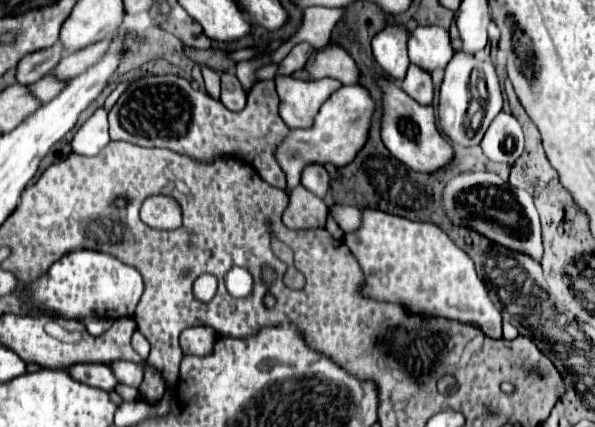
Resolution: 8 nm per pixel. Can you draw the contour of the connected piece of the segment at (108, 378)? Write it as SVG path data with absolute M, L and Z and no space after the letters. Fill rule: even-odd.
M78 364L78 366L72 366L68 370L70 370L72 378L78 378L78 382L86 382L88 386L102 388L106 392L114 390L114 386L118 384L112 370L108 366L102 366L102 364Z

